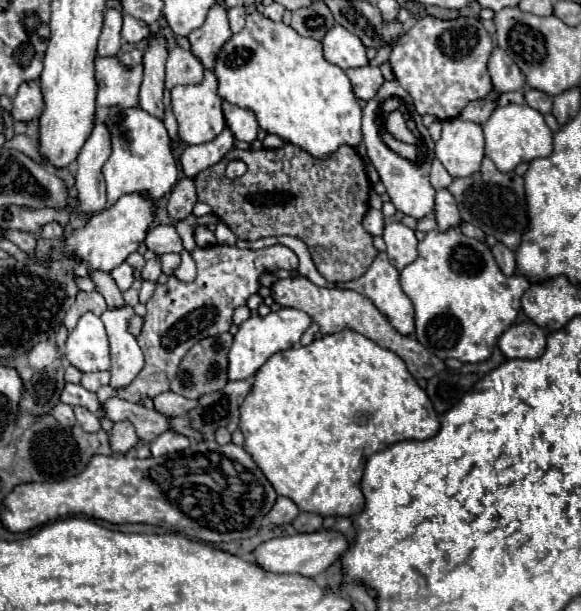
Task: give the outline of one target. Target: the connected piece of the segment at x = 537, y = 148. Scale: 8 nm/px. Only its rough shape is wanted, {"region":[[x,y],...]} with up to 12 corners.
{"region":[[496,107],[486,155],[500,171],[552,153],[542,113]]}

